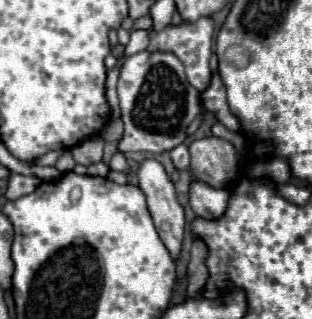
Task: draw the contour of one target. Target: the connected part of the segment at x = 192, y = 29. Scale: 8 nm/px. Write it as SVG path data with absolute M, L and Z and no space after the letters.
M202 17L196 23L182 23L178 27L168 25L162 31L152 31L150 33L150 45L148 51L172 51L174 55L178 55L178 59L184 63L186 67L186 77L190 81L192 87L196 87L198 91L204 91L210 83L210 53L212 53L212 31L214 31L214 23L210 17Z

